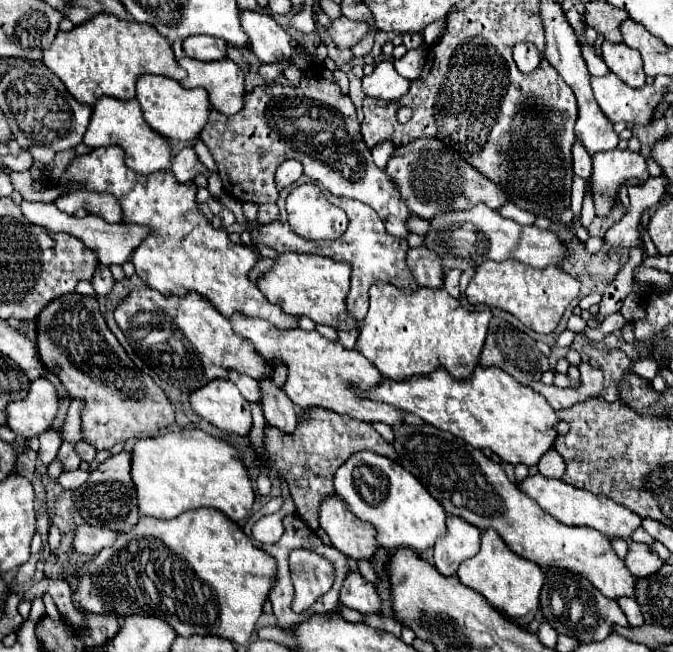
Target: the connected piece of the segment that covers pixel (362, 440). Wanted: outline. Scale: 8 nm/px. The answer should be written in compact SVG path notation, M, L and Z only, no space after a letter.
M312 408L312 410L306 410L306 418L304 420L300 420L298 422L298 428L296 428L296 432L294 434L290 434L290 436L286 436L286 434L282 434L280 430L274 430L272 426L266 426L266 454L264 456L260 456L260 454L256 454L258 458L260 458L260 462L264 464L264 466L268 466L270 470L268 470L268 474L270 476L284 476L286 480L288 480L288 486L290 486L290 496L292 496L292 500L294 500L294 504L296 504L296 508L298 508L298 514L300 514L300 518L312 528L312 530L316 530L318 526L320 526L320 522L318 522L318 508L320 508L320 504L322 504L322 500L324 498L328 498L328 496L332 496L334 494L334 472L354 454L354 452L360 452L360 450L370 450L370 452L376 452L376 454L380 454L380 456L386 456L386 458L392 458L392 460L398 460L398 452L394 450L394 446L390 444L390 442L386 442L370 424L366 424L366 422L360 422L360 420L354 420L354 418L348 418L346 414L336 414L336 412L330 412L330 410L324 410L324 408Z

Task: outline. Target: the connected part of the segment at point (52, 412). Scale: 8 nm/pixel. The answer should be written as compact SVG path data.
M38 378L30 386L30 394L8 406L8 426L22 438L34 438L50 430L58 414L58 392L46 380Z

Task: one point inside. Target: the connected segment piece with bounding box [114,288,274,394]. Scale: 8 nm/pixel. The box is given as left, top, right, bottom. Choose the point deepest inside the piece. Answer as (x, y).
(184, 339)

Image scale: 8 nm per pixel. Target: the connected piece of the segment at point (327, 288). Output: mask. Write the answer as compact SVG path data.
M286 252L276 258L270 272L260 276L258 286L272 304L278 304L284 312L294 316L308 316L316 324L326 324L336 330L354 330L360 326L346 310L346 296L350 292L352 266L346 262L334 262L324 256Z

